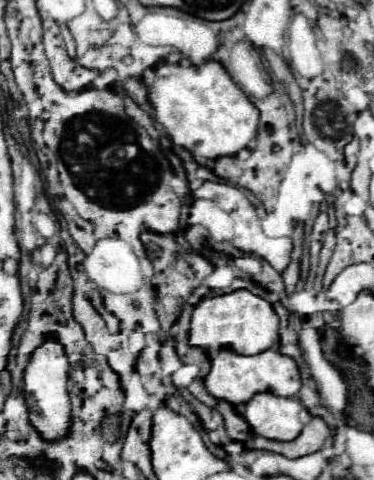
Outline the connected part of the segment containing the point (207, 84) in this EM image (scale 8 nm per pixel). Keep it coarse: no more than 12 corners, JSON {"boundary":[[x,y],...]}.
{"boundary":[[219,61],[161,63],[149,91],[171,141],[207,159],[257,135]]}

